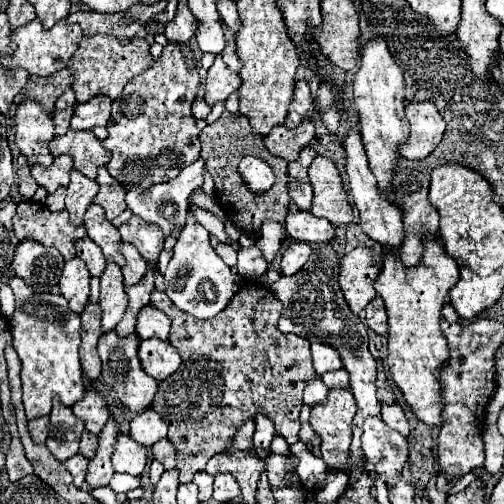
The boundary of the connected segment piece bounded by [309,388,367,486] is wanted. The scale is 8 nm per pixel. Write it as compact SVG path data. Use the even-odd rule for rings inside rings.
M331 390L327 400L323 404L317 404L311 408L311 428L317 432L317 436L321 438L321 458L323 462L327 464L327 468L331 470L349 470L349 486L353 486L357 482L357 478L361 474L367 472L367 460L363 458L359 464L355 466L349 466L349 458L351 458L351 422L355 418L355 412L357 412L357 402L353 398L353 394L349 390Z

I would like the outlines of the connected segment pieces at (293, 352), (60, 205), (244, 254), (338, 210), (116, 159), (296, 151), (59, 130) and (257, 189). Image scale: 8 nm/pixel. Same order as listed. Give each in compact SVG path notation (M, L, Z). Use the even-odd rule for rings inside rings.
M259 280L243 282L239 292L225 306L225 310L209 320L199 320L181 312L169 300L169 296L157 288L151 292L151 304L171 318L173 324L169 342L183 358L181 368L167 380L159 382L159 390L153 400L153 410L159 412L169 424L169 442L177 448L177 470L181 484L191 482L195 472L205 470L207 460L223 452L229 446L233 434L249 418L253 418L255 412L265 412L273 420L277 434L281 434L289 444L295 444L299 440L297 432L299 412L303 406L303 388L307 380L313 380L313 376L317 374L313 372L311 364L309 340L295 334L283 334L277 328L277 320L281 316L281 302L265 284L261 284Z
M59 188L55 190L53 194L49 194L47 198L47 208L51 212L57 212L57 210L63 210L65 208L65 188Z
M253 244L249 248L241 248L237 252L237 272L239 272L239 276L261 278L267 268L269 268L269 264L263 258L263 252L259 250L257 244Z
M317 156L309 166L309 180L313 186L313 204L309 212L327 218L335 226L349 226L353 214L335 164L329 158Z
M167 44L155 66L133 78L125 92L113 100L109 136L101 142L111 150L109 174L125 188L147 192L153 184L173 180L181 168L199 158L199 128L191 114L191 104L199 92L199 74L187 68L177 44Z
M305 120L303 124L299 124L297 128L289 130L285 126L275 126L269 136L265 136L265 146L273 156L279 156L287 162L297 160L297 156L301 154L301 148L309 146L309 142L315 136L315 128L311 120Z
M73 108L67 110L55 110L53 112L53 124L55 124L55 134L65 134L69 130L69 120L73 116Z
M243 156L241 158L239 174L247 182L247 186L249 186L249 190L253 194L265 194L265 192L269 192L269 188L275 182L273 168L265 160L255 158L255 156Z

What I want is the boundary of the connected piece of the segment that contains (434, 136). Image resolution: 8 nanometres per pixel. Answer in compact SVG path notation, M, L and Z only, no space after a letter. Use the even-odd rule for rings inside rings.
M409 102L405 106L405 114L411 126L409 142L401 144L401 156L409 160L425 158L433 152L433 148L441 142L445 132L445 120L433 102Z

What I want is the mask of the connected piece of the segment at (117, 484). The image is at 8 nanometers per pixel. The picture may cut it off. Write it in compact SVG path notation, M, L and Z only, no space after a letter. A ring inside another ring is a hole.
M115 474L111 478L111 484L109 484L115 492L129 492L133 488L139 486L139 478L137 476L129 476L129 474Z

